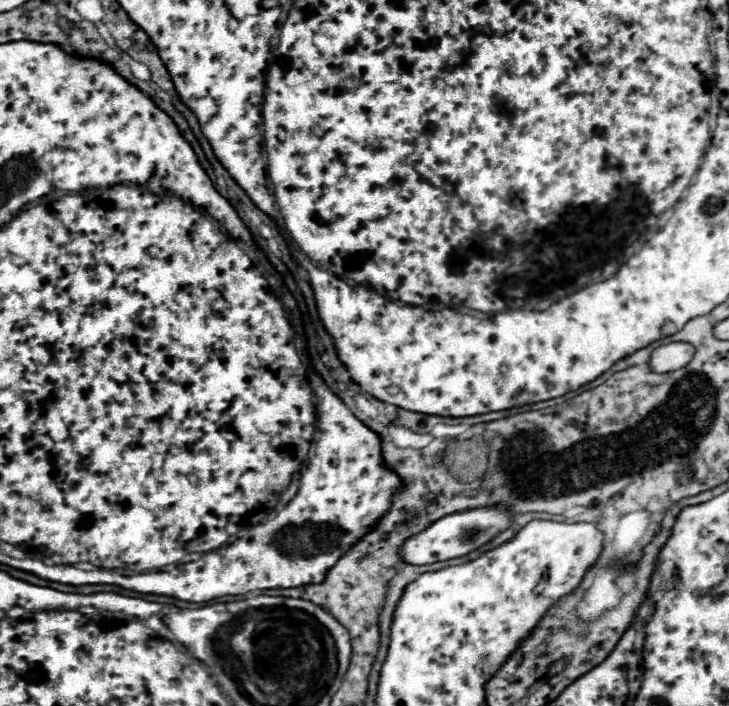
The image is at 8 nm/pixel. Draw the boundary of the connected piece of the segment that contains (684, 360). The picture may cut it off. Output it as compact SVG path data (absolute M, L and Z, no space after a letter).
M671 342L665 346L659 346L651 352L649 368L653 372L673 372L683 366L687 366L693 358L695 348L687 342Z

